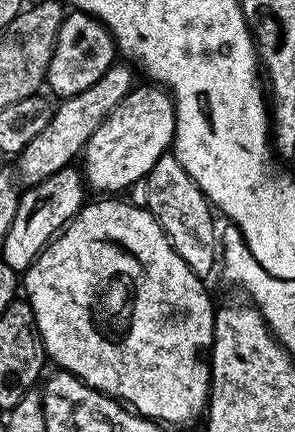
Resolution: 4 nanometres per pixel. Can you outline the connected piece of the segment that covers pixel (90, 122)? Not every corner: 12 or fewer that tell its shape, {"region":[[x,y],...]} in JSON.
{"region":[[113,65],[59,100],[20,152],[18,179],[46,181],[73,162],[134,86]]}

